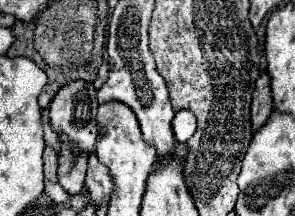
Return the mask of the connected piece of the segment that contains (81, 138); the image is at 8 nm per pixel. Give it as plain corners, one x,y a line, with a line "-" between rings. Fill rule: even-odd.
73,80
69,84
65,84
63,88
59,88
59,92
53,96
51,104
49,104
49,116
51,116
51,124
53,130
61,136
63,142
63,150
61,150
61,164
59,164
59,184
71,194
79,194
83,188
83,180
85,180
85,154
95,150
95,138
97,138
97,88
91,82
85,80

